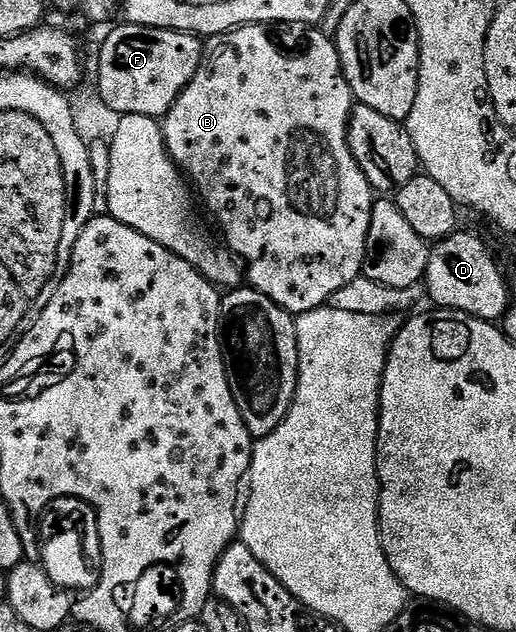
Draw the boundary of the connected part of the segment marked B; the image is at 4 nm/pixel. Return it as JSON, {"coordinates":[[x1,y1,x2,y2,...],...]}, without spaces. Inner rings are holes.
{"coordinates":[[245,25,239,29,231,29,224,35,216,35,205,42,202,65,164,118,162,133,166,137,170,158,178,164,179,169,193,182,196,189,198,184,197,192,200,194,201,204,203,201,210,208,211,215,218,220,225,244,230,246,230,250,246,267,249,284,268,295,268,299,275,301,281,309,288,310,291,315,323,308,336,291,363,276,362,264,368,243,368,223,372,223,376,190,368,183,364,171,360,171,348,147,348,123,350,111,355,104,350,84,342,73,337,44,322,32,321,28,309,25]]}

